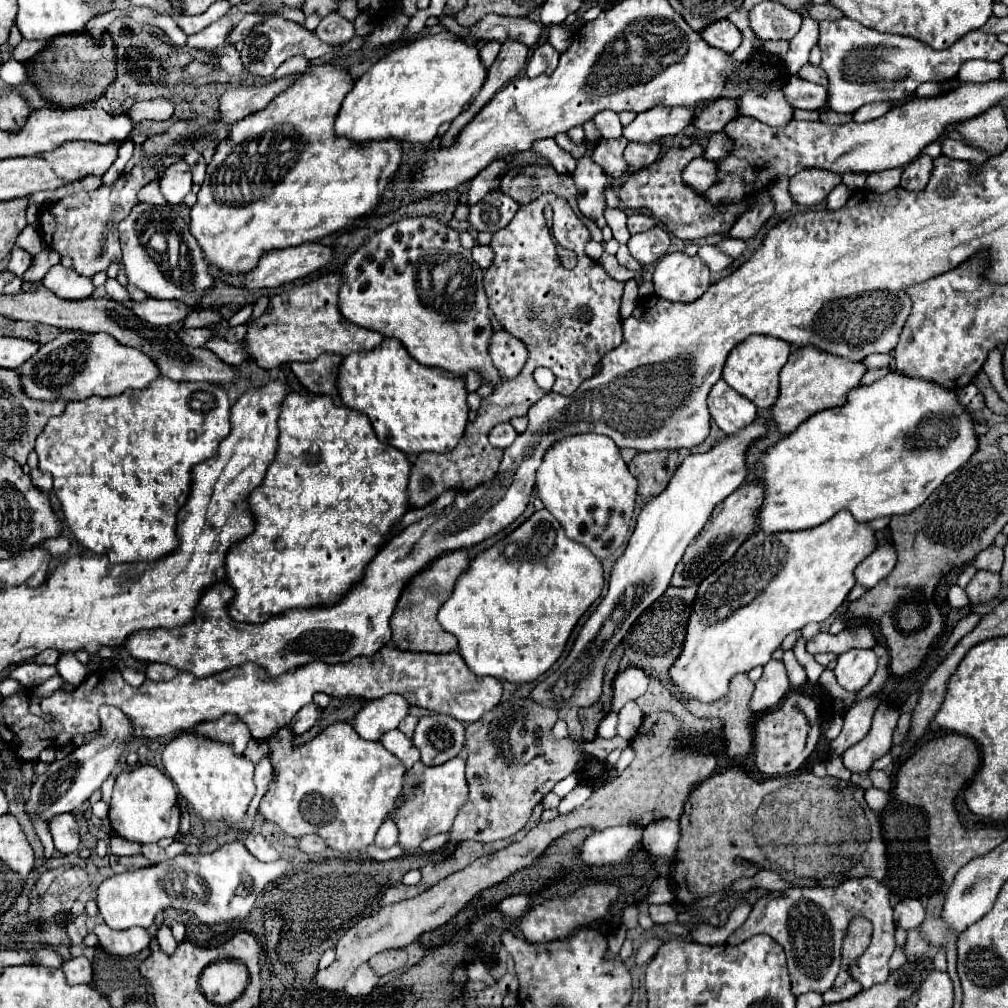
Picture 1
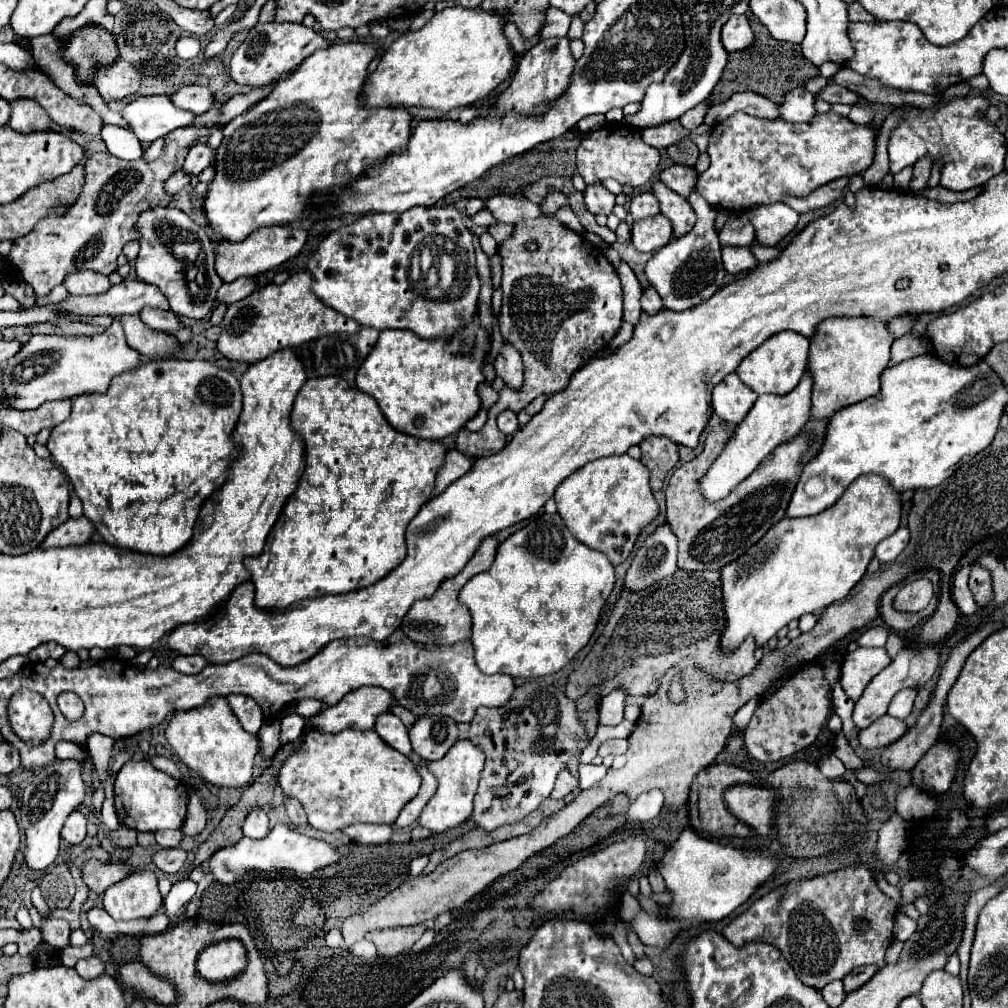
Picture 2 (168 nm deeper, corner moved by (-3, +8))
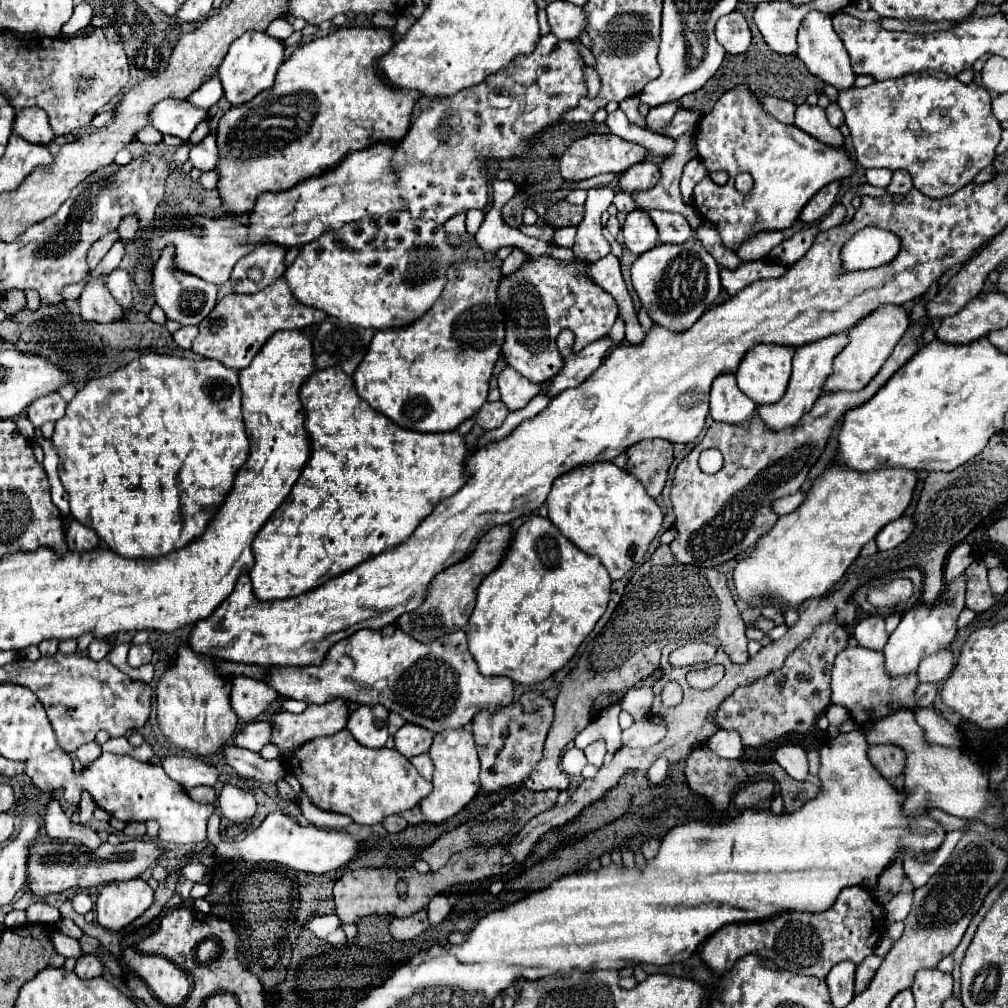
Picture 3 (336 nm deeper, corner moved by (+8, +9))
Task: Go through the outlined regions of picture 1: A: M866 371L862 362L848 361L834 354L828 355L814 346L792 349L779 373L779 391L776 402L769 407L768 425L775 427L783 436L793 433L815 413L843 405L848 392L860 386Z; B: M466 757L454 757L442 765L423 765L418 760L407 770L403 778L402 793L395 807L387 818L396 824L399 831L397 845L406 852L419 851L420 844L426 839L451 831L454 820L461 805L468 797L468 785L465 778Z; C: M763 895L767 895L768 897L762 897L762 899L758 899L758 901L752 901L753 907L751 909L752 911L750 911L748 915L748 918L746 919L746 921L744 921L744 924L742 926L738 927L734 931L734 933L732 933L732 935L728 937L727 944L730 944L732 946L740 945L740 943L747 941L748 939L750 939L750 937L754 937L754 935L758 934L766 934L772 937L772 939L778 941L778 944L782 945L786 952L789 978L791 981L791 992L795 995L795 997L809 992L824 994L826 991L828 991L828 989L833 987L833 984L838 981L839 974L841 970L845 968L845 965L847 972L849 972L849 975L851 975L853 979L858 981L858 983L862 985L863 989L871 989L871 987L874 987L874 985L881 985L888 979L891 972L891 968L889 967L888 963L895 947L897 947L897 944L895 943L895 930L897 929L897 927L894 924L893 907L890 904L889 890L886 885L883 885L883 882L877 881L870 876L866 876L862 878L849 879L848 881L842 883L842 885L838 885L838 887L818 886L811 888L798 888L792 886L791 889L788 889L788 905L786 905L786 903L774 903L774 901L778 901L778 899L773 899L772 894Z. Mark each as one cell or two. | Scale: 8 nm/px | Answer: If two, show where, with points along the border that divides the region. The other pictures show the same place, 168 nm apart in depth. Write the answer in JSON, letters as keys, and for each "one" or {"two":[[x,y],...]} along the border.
{"A":"one","B":"one","C":{"two":[[845,964],[841,947],[848,924],[856,916],[871,924],[867,946],[846,967]]}}

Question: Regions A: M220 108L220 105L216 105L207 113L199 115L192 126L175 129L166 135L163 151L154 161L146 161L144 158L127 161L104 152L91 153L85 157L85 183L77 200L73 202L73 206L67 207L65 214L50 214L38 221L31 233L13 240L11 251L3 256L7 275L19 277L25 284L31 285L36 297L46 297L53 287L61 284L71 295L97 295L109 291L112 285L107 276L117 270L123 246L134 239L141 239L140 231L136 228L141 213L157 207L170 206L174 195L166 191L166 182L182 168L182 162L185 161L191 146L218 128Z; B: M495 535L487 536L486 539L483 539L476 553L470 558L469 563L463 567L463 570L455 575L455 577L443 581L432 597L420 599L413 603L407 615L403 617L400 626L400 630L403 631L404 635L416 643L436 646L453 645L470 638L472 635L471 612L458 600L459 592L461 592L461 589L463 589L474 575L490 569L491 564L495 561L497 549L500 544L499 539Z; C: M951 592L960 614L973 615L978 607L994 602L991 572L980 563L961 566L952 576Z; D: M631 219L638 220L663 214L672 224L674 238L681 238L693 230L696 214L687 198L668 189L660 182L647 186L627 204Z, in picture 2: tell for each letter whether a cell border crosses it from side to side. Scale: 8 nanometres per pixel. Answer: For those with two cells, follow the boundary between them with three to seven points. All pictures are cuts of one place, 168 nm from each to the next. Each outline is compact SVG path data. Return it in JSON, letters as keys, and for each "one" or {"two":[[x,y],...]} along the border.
{"A":{"two":[[107,275],[90,269],[76,270],[71,272],[62,283]]},"B":"one","C":{"two":[[971,566],[968,587],[978,606]]},"D":{"two":[[650,185],[659,205],[660,213]]}}

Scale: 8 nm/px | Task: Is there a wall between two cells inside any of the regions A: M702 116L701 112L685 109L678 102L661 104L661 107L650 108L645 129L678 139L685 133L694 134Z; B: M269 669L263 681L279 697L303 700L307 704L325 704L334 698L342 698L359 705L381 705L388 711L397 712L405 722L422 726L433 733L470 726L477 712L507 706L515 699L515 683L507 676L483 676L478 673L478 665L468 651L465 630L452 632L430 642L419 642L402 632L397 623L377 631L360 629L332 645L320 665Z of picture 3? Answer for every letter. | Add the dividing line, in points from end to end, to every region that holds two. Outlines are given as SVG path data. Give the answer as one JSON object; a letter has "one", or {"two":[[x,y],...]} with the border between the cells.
{"A":{"two":[[680,106],[675,111],[669,124],[659,133]]},"B":"one"}

